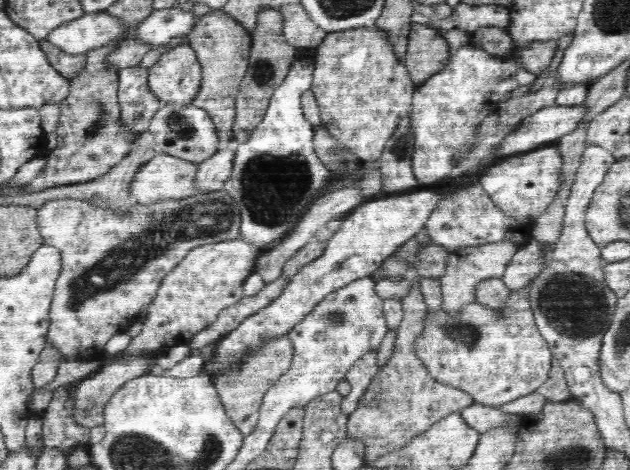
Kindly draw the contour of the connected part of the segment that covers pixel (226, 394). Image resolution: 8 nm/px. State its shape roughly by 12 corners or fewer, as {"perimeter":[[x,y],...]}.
{"perimeter":[[289,336],[264,344],[212,377],[244,436],[264,395],[290,369]]}

